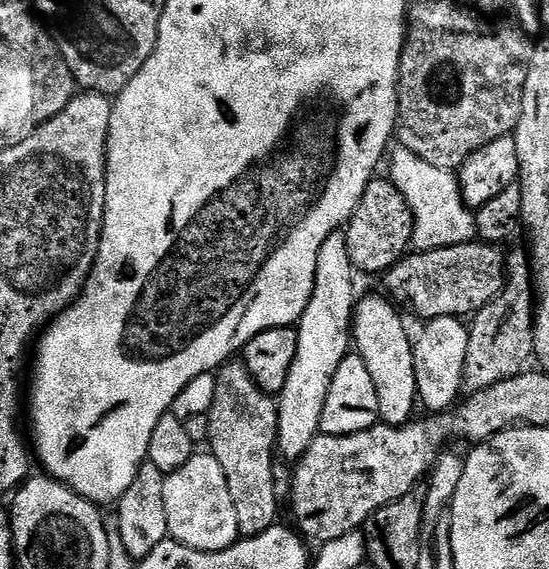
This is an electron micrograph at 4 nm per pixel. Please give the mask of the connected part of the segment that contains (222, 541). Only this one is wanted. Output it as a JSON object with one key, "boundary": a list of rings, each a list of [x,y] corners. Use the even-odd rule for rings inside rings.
{"boundary":[[[195,452],[194,457],[180,467],[180,471],[167,476],[164,511],[168,515],[170,537],[196,551],[222,552],[240,537],[228,479],[224,479],[224,470],[209,452]]]}

